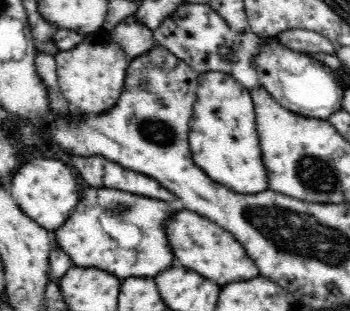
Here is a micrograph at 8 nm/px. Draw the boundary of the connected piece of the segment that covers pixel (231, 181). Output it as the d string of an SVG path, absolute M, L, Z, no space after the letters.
M217 70L201 72L188 142L193 162L221 186L239 194L261 193L268 189L269 179L258 140L256 115L250 90L232 75Z

